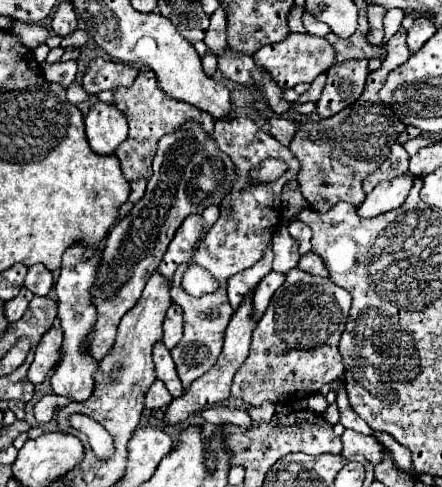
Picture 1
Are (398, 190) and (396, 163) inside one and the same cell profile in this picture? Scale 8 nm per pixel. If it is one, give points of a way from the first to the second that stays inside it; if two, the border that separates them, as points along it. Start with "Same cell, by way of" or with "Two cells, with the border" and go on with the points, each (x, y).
Two cells, with the border (367, 194), (371, 193), (377, 186), (379, 186), (380, 183), (390, 182), (392, 179), (400, 178), (402, 175), (405, 175), (409, 172)

